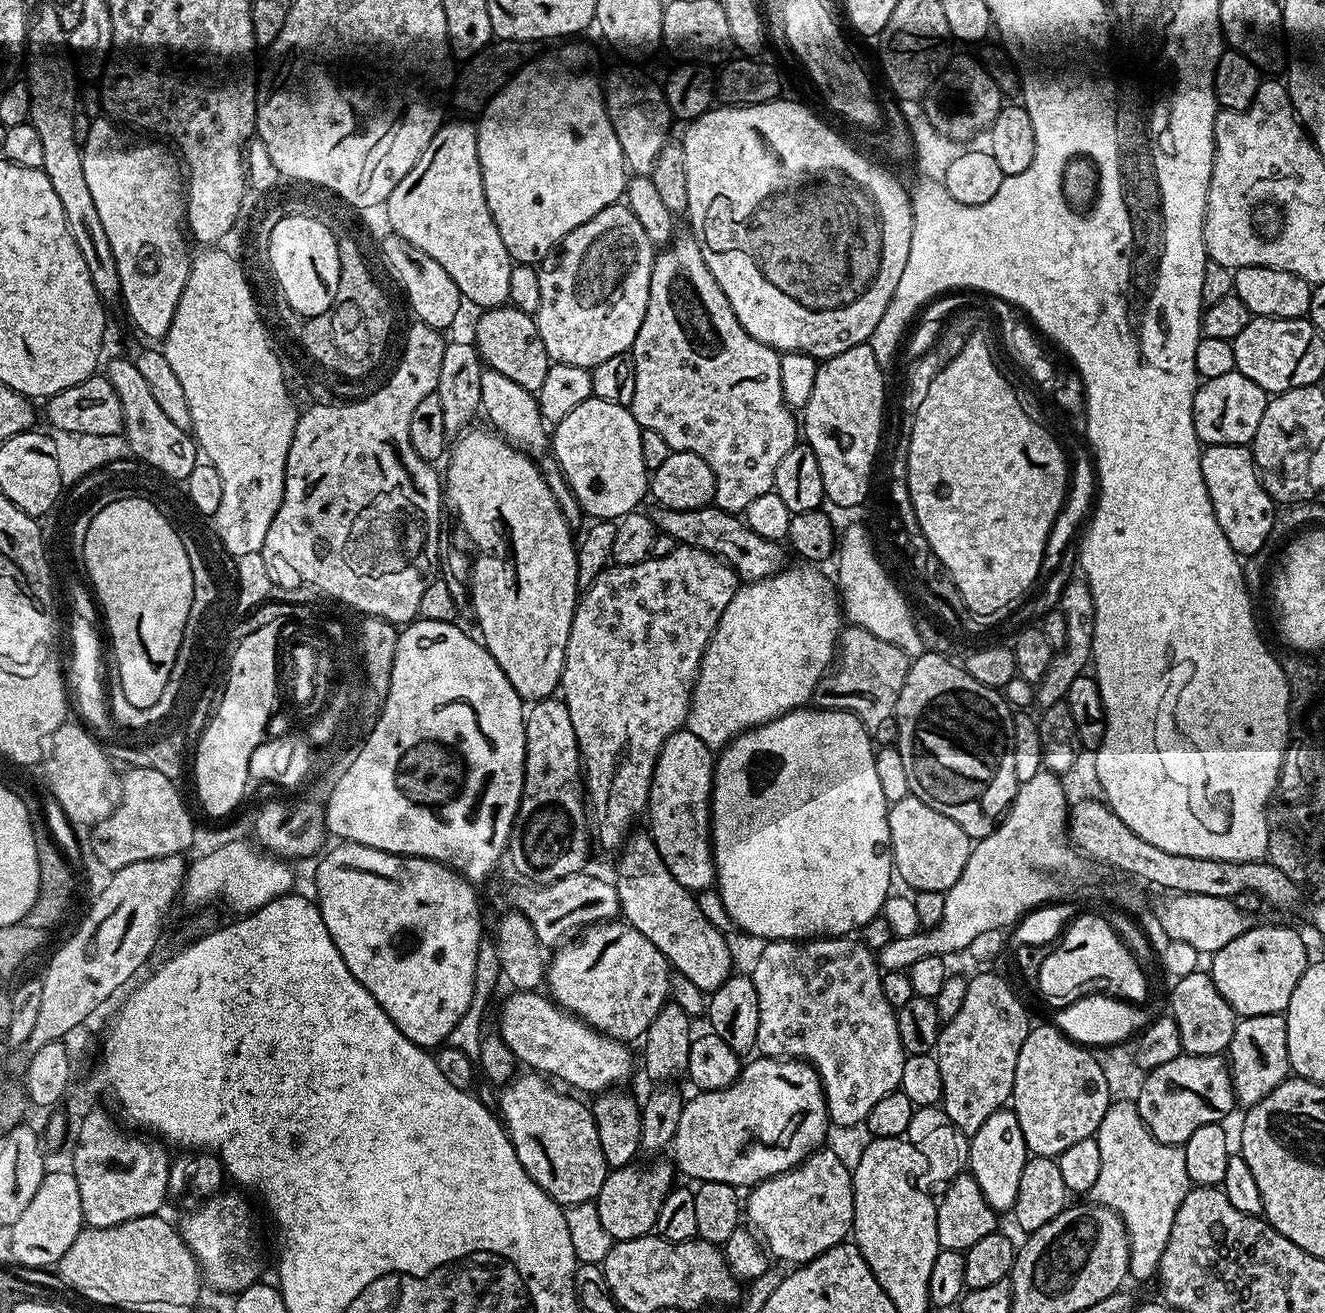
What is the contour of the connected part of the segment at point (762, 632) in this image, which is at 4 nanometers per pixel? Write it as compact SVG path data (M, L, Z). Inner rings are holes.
M786 566L772 576L741 583L734 598L730 598L730 606L722 610L722 618L700 659L686 721L686 731L698 734L708 748L725 748L741 732L805 707L818 682L829 671L842 631L841 597L837 585L828 581L819 567L800 567L804 568Z

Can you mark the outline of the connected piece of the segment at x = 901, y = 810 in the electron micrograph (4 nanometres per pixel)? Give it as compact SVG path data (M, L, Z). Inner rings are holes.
M909 794L902 802L891 805L888 810L890 842L892 843L892 867L895 875L900 876L916 892L948 892L962 870L966 870L966 858L970 858L971 836L967 836L946 814L938 814L934 806L926 806L918 797Z

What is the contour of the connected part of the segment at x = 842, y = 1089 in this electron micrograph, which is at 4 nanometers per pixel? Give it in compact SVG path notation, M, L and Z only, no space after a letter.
M812 938L807 942L795 940L774 940L763 945L764 948L756 956L752 964L750 975L754 982L754 990L758 990L758 1038L755 1051L761 1056L775 1056L777 1058L799 1058L812 1065L820 1076L820 1085L824 1088L824 1101L828 1107L828 1118L838 1127L854 1126L856 1123L865 1123L874 1110L877 1102L882 1102L886 1094L897 1091L902 1078L905 1050L898 1034L896 1021L897 1009L886 1002L886 994L882 994L882 969L878 963L878 956L873 949L861 943L856 938Z

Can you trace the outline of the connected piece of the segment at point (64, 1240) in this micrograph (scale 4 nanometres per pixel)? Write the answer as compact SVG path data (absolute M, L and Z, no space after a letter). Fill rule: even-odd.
M71 1170L64 1172L45 1171L42 1178L42 1186L38 1186L38 1191L34 1194L34 1199L30 1201L30 1206L26 1206L26 1211L18 1222L10 1225L12 1232L12 1256L20 1264L25 1264L28 1268L48 1268L59 1265L62 1254L78 1238L80 1229L85 1227L84 1215L82 1214L82 1194L78 1194L78 1182Z

